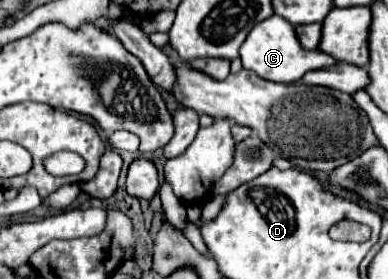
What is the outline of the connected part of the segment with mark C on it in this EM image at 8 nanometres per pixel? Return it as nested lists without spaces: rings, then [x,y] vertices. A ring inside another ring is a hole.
[[[270,17],[264,19],[260,25],[256,25],[252,29],[252,33],[246,37],[244,45],[240,47],[240,59],[244,69],[250,69],[254,73],[258,73],[262,79],[274,81],[274,83],[296,83],[300,81],[308,71],[316,71],[316,69],[328,69],[338,65],[334,57],[330,57],[328,53],[320,51],[320,49],[304,49],[298,43],[294,25],[288,25],[288,21],[284,21],[282,17]]]

